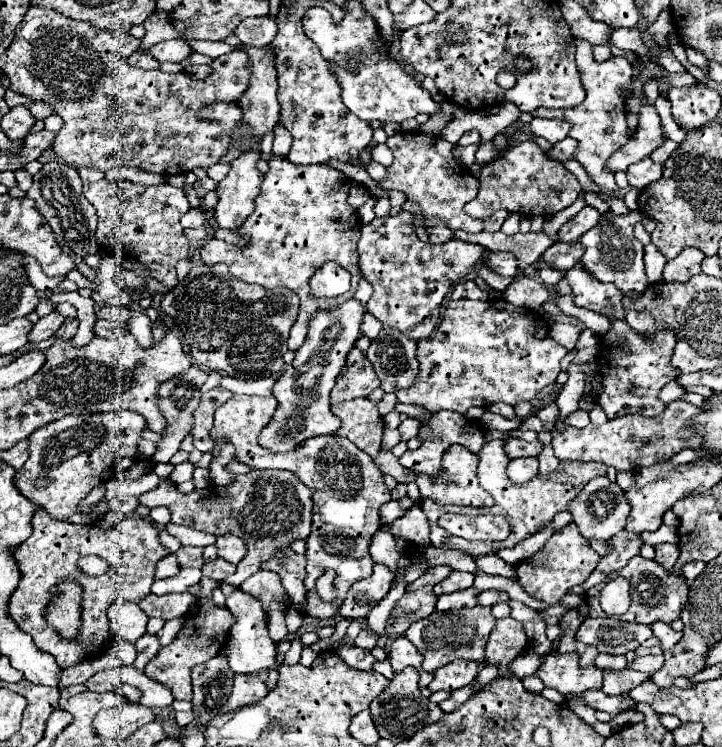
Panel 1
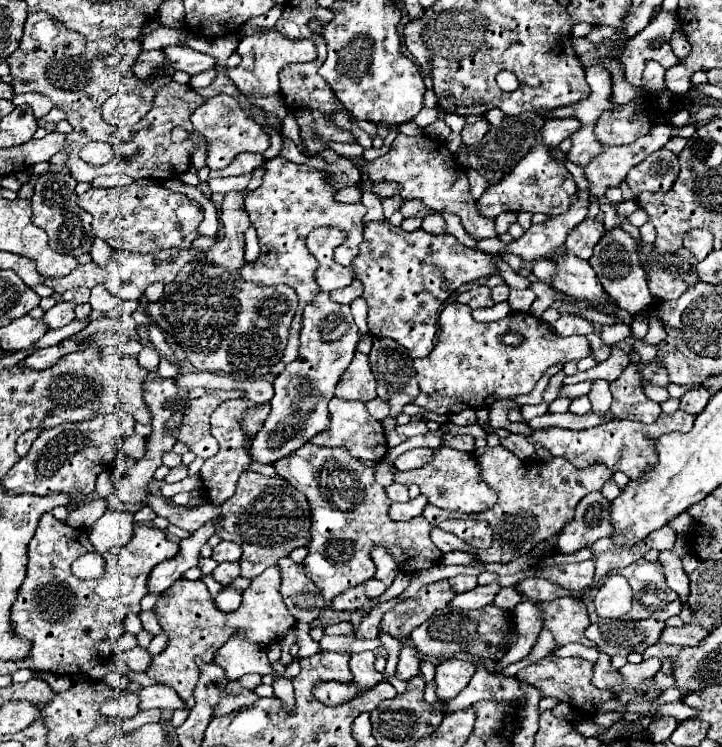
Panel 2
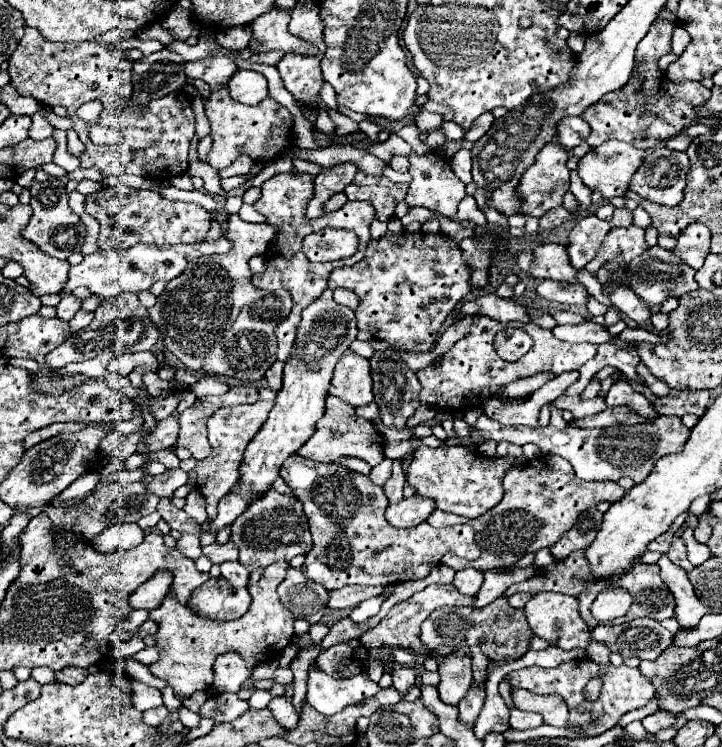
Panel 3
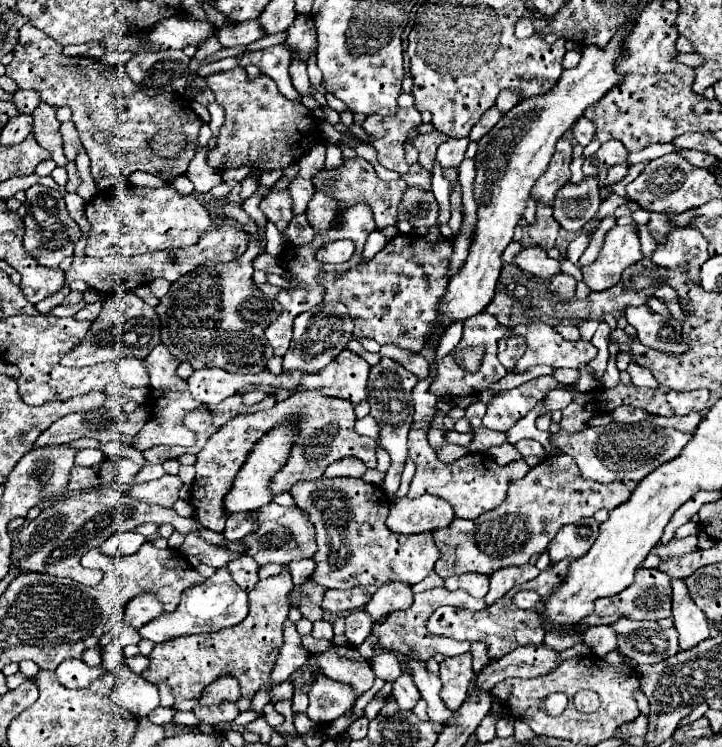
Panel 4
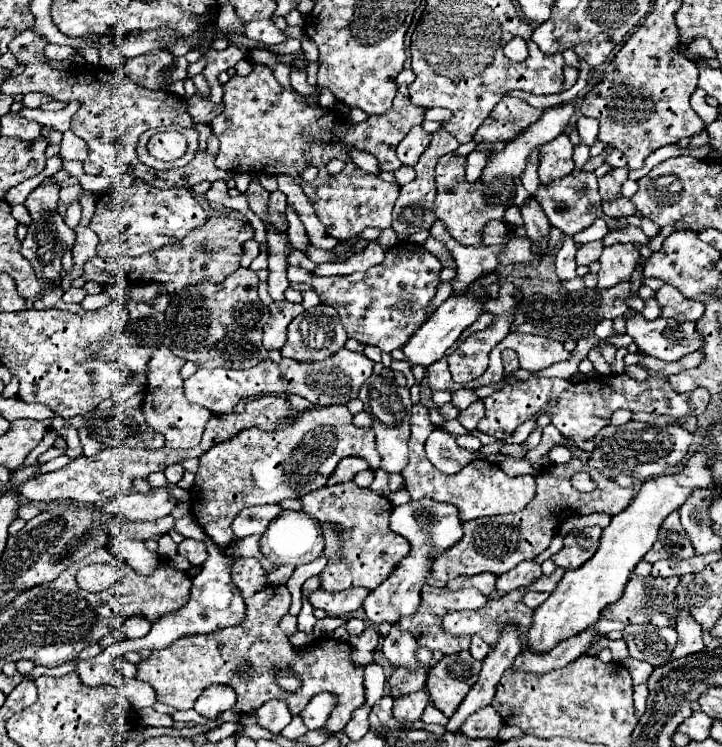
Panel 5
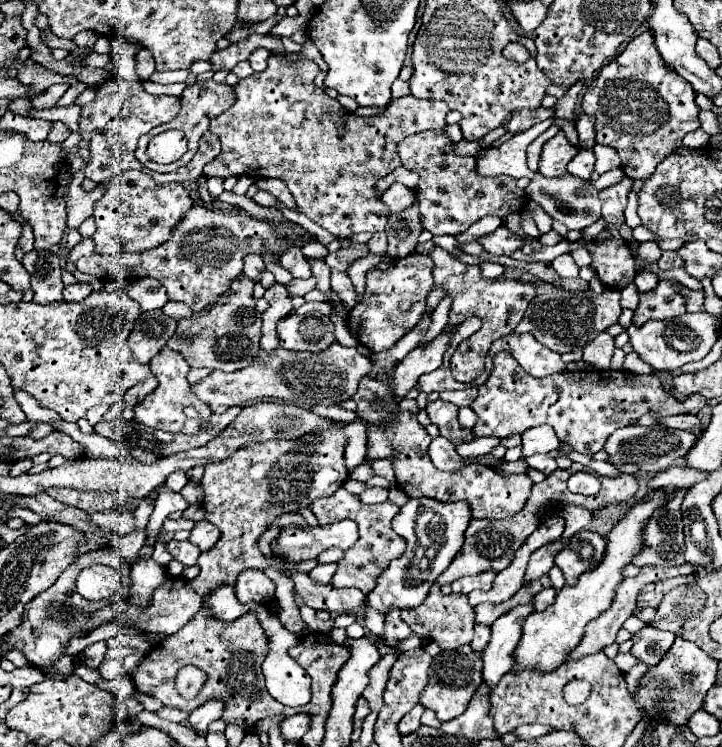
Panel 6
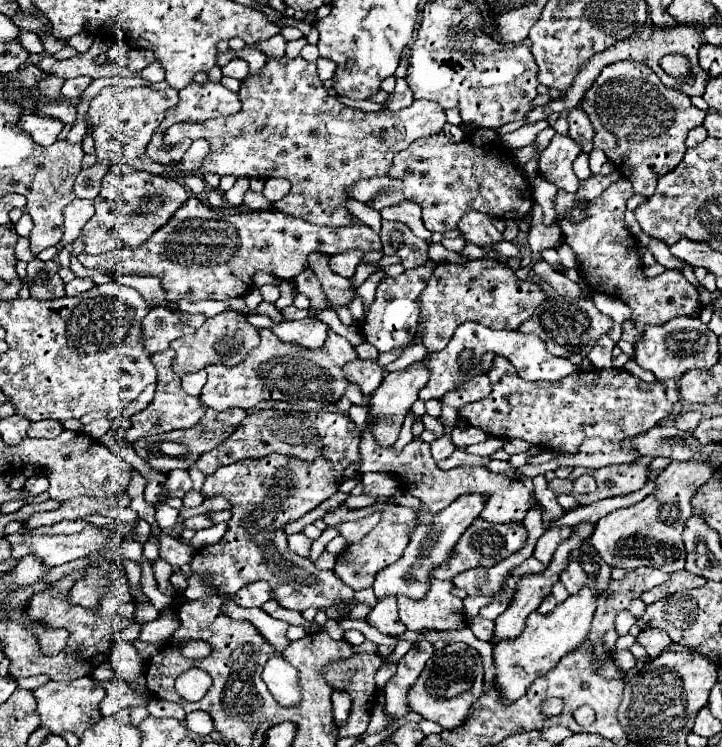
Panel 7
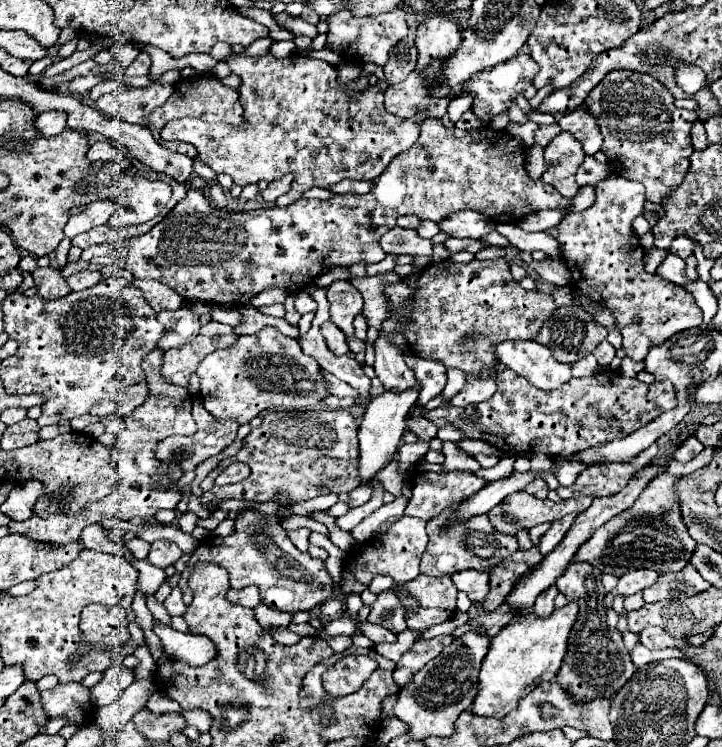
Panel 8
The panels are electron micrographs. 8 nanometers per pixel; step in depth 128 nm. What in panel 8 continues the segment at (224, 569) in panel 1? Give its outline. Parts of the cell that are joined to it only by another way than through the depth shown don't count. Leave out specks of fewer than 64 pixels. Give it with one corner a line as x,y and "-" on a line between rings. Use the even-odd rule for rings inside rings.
258,588
230,590
230,592
228,592
228,600
232,600
234,604
240,604
240,606
246,606
246,608
256,608
256,606
262,602

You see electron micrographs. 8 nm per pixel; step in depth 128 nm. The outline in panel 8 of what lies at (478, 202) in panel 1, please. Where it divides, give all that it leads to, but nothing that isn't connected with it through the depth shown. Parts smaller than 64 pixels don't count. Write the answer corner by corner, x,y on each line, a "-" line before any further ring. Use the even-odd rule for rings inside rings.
560,132
544,148
546,172
542,180
552,184
566,198
576,196
580,186
576,184
574,174
576,174
576,168
582,164
584,156
586,154
582,150
582,144
570,132

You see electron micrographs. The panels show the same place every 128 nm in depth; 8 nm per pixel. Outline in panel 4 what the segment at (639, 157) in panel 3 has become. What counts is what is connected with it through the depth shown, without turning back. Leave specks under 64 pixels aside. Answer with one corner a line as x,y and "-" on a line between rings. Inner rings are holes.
620,140
604,142
596,154
584,158
582,172
584,176
598,176
600,170
610,170
616,164
628,164
628,150

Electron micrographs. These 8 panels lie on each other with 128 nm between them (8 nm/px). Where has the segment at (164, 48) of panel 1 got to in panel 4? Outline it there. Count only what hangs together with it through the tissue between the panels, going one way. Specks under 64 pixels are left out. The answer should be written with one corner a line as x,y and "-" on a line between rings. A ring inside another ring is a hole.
244,68
226,72
214,72
204,78
212,88
216,102
224,108
226,120
220,128
218,146
206,154
206,164
214,170
228,170
250,166
254,170
278,170
286,168
304,154
320,138
320,122
300,102
284,98
274,80
260,74
254,82
246,78
-
306,140
306,146
304,146

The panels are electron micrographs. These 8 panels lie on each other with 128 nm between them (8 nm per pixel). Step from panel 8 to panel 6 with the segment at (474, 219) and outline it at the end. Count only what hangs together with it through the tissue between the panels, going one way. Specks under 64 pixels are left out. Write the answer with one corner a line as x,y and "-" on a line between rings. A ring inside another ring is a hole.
500,226
496,232
480,238
480,244
494,256
510,256
524,246
524,240
518,234
512,234
506,226

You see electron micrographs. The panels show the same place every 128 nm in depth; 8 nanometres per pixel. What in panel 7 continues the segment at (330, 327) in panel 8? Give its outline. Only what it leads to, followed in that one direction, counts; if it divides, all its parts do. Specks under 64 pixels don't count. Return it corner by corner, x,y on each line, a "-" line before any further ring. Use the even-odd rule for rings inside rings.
268,328
260,330
260,346
254,348
248,358
238,366
222,366
212,364
206,366
208,382
202,388
200,400
218,412
224,412
228,408
254,408
260,400
288,400
292,404
298,404
302,410
330,410
346,392
350,386
344,366
352,360
356,360
358,354
354,346
334,334
328,332
328,338
322,348
308,350
296,344
286,344
280,338
276,338

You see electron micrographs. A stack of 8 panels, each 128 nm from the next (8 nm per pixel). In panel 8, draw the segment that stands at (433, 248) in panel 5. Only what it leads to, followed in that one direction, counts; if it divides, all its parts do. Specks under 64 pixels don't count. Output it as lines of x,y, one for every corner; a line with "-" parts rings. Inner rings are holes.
504,258
472,260
470,264
454,264
452,260
444,260
440,264
434,264
428,270
422,272
422,276
418,280
418,290
416,290
414,302
416,302
416,308
414,308
414,314
412,314
412,322
404,332
404,336
408,340
408,346
410,346
410,352
418,354
420,358
440,360
448,368
458,368
458,370
464,370
468,374
466,386
450,400
452,406
462,406
462,408
468,406
468,404
484,402
496,392
494,372
490,374
488,380
478,378
480,368
484,368
484,366
492,368
496,364
496,360
498,360
496,354
494,354
496,342
502,342
502,340
532,340
536,336
536,332
540,330
540,326
544,324
544,320
556,308
550,294
544,294
540,290
526,292
512,278
510,266
-
472,334
476,336
476,342
470,342
468,346
460,346
460,340
466,338
466,336
472,336

